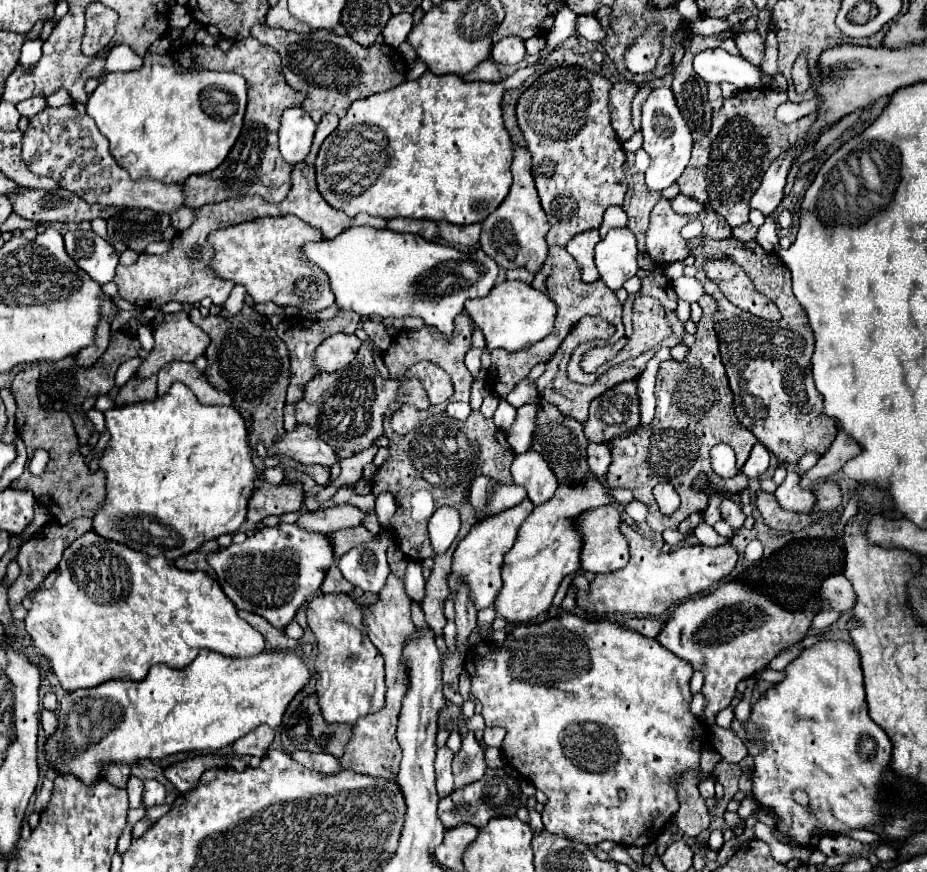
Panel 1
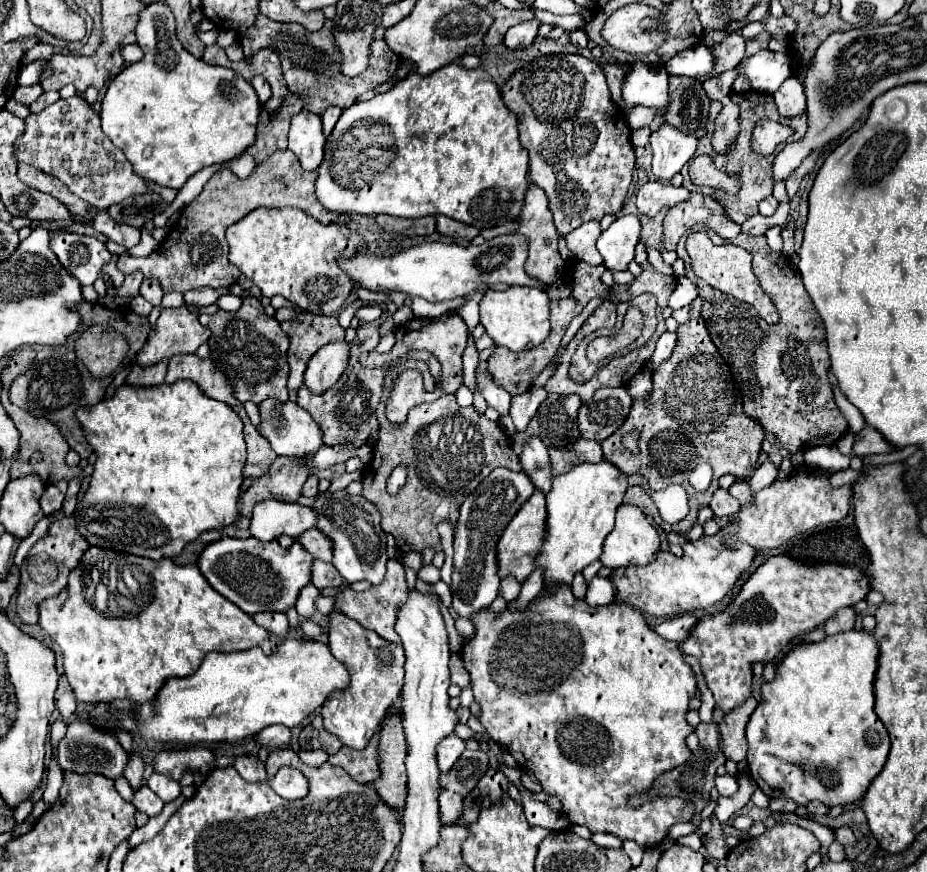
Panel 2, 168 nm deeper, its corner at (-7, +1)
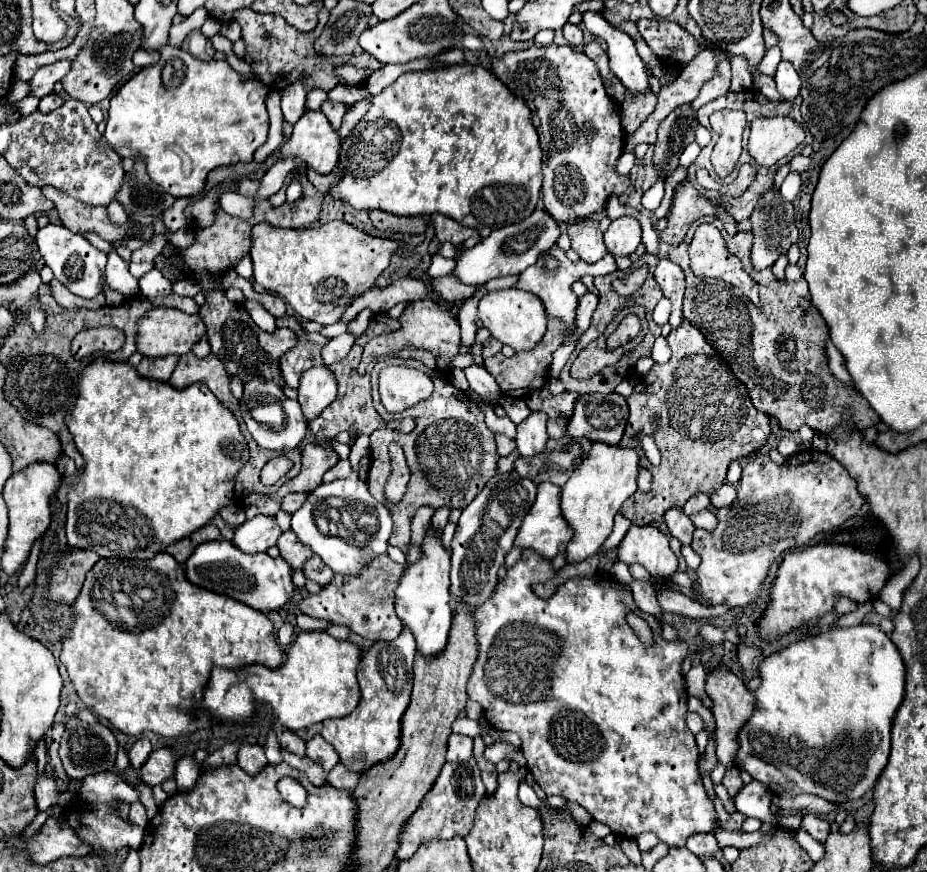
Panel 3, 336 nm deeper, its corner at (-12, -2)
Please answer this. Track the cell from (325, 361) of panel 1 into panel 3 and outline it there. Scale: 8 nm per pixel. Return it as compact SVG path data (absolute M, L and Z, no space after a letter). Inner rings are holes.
M326 366L310 368L308 372L302 374L296 400L300 402L306 422L318 418L318 414L322 414L322 410L330 402L334 402L334 398L336 398L336 378Z

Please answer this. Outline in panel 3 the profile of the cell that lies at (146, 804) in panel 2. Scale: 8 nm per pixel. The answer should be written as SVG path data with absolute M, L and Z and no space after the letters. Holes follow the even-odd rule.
M134 802L130 806L130 814L128 814L128 820L140 828L146 828L148 826L148 818L146 818L146 810L140 802Z

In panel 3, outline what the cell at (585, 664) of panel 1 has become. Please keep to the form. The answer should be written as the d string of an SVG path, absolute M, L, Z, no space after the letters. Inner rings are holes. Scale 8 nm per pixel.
M522 550L520 560L512 568L508 568L506 578L502 578L498 582L496 594L492 594L492 598L488 602L484 602L484 606L476 608L474 618L476 618L476 638L480 644L480 656L474 664L474 672L468 682L468 698L476 700L484 708L484 718L488 720L488 724L492 728L516 732L520 736L520 740L524 744L524 756L526 756L528 768L534 774L534 780L538 782L538 786L548 796L556 794L570 802L578 802L582 808L586 808L590 812L590 816L594 820L606 824L616 836L634 838L642 832L654 832L668 846L686 846L688 836L698 834L698 832L712 832L714 826L718 824L718 816L702 786L702 780L698 774L696 740L694 740L694 734L686 726L688 694L685 692L680 664L688 656L688 644L684 640L674 640L674 642L664 640L660 634L662 626L660 626L658 618L652 614L644 614L634 604L632 592L624 590L614 578L608 578L608 574L598 572L598 574L586 576L586 578L570 578L564 586L558 588L558 592L552 598L548 598L548 600L538 598L532 592L532 584L546 582L552 576L554 576L552 562L544 562L544 558L540 558L540 554L532 554L532 550ZM628 612L636 612L648 622L648 626L654 632L654 640L656 640L652 648L644 648L644 644L638 640L638 636L626 624L624 616ZM592 756L598 756L598 762L594 762Z

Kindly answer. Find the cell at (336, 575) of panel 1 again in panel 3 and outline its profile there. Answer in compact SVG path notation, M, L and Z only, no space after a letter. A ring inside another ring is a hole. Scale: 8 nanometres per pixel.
M312 556L312 558L308 558L308 562L304 564L304 576L306 578L310 578L310 580L316 580L320 586L324 586L324 584L330 584L332 582L332 578L334 578L334 572L318 558L318 556Z

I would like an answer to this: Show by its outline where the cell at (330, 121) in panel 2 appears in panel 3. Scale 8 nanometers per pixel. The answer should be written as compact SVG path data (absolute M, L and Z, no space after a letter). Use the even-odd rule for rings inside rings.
M326 100L326 102L320 106L320 110L326 114L326 118L330 120L332 128L334 128L334 130L338 130L338 128L340 128L340 124L342 124L344 114L348 112L348 106L346 106L346 104L340 104L340 102Z

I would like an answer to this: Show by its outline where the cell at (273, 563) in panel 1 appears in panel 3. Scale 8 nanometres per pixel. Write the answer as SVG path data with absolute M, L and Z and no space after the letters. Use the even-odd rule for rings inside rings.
M226 540L200 544L184 562L184 572L192 584L202 586L204 590L212 590L216 594L230 596L260 612L282 608L294 594L292 568L282 558L272 558L266 552L244 554Z

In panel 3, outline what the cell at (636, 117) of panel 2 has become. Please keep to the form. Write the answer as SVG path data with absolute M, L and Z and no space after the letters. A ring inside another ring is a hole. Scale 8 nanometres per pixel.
M626 90L624 102L620 104L620 118L626 134L632 134L654 110L656 94L649 90L641 94L632 94Z

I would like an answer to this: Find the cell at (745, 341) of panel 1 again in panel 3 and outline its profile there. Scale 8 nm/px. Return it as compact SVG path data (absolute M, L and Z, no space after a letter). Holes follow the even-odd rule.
M702 218L696 224L692 224L686 234L687 238L678 244L676 248L670 248L668 258L676 262L686 276L686 292L684 292L684 320L694 324L698 330L702 330L706 342L718 350L732 372L746 384L752 404L770 414L776 416L780 426L788 432L796 432L802 424L808 424L818 434L830 434L836 426L858 426L858 428L870 428L880 422L880 416L868 406L868 402L862 398L858 390L852 390L848 384L840 382L832 376L828 368L828 356L826 356L826 338L828 338L828 326L820 318L818 310L812 306L810 312L804 312L800 308L800 298L808 298L808 286L806 280L800 282L778 282L770 268L756 272L750 266L750 246L752 246L752 234L750 232L738 232L732 236L720 225L723 230L724 242L732 254L740 258L748 274L758 282L760 286L760 304L752 304L740 290L734 286L728 286L726 282L708 282L704 278L696 278L690 270L688 248L693 238L696 226L702 222L712 222L714 218Z

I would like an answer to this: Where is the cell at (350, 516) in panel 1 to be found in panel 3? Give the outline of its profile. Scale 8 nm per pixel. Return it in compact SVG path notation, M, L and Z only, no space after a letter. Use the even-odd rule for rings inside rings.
M256 516L236 528L232 544L246 554L258 554L274 546L280 534L282 530L272 516Z

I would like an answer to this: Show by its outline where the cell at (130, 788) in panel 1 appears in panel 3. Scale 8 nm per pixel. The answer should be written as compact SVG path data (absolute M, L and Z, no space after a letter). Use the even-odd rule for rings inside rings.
M142 736L140 740L136 740L136 742L134 742L134 746L132 746L132 748L130 748L130 752L128 752L130 764L132 764L134 768L140 768L140 766L146 762L146 758L150 756L150 752L152 752L150 740L148 740L146 736Z

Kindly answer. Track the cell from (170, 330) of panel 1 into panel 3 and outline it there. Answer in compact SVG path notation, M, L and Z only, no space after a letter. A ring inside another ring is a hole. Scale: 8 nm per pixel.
M152 308L150 314L138 318L138 334L136 334L136 348L142 356L158 358L168 354L188 354L192 346L206 334L206 326L198 314L186 314L174 308Z

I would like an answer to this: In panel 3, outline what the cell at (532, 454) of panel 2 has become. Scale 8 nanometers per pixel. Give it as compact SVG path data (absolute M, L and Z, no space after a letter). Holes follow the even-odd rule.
M532 412L524 422L518 424L516 444L522 456L534 456L536 452L544 450L544 442L548 440L546 418L548 416L544 412Z

